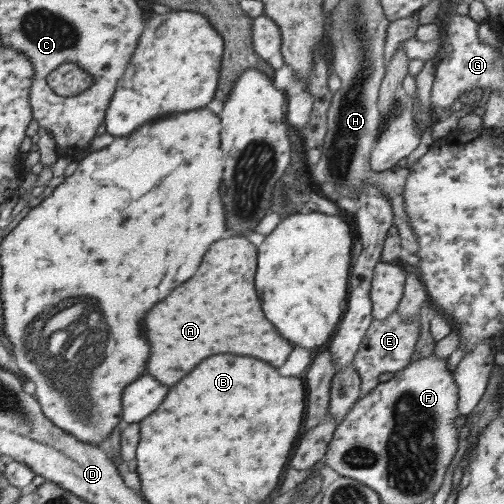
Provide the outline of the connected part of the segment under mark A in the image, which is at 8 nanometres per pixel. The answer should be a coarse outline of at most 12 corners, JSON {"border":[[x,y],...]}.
{"border":[[214,242],[146,314],[146,372],[172,386],[224,352],[282,366],[256,246]]}

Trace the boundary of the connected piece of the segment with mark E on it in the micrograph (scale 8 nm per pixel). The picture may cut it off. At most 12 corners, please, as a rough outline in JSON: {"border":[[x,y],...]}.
{"border":[[372,320],[353,364],[359,398],[413,363],[419,320]]}

